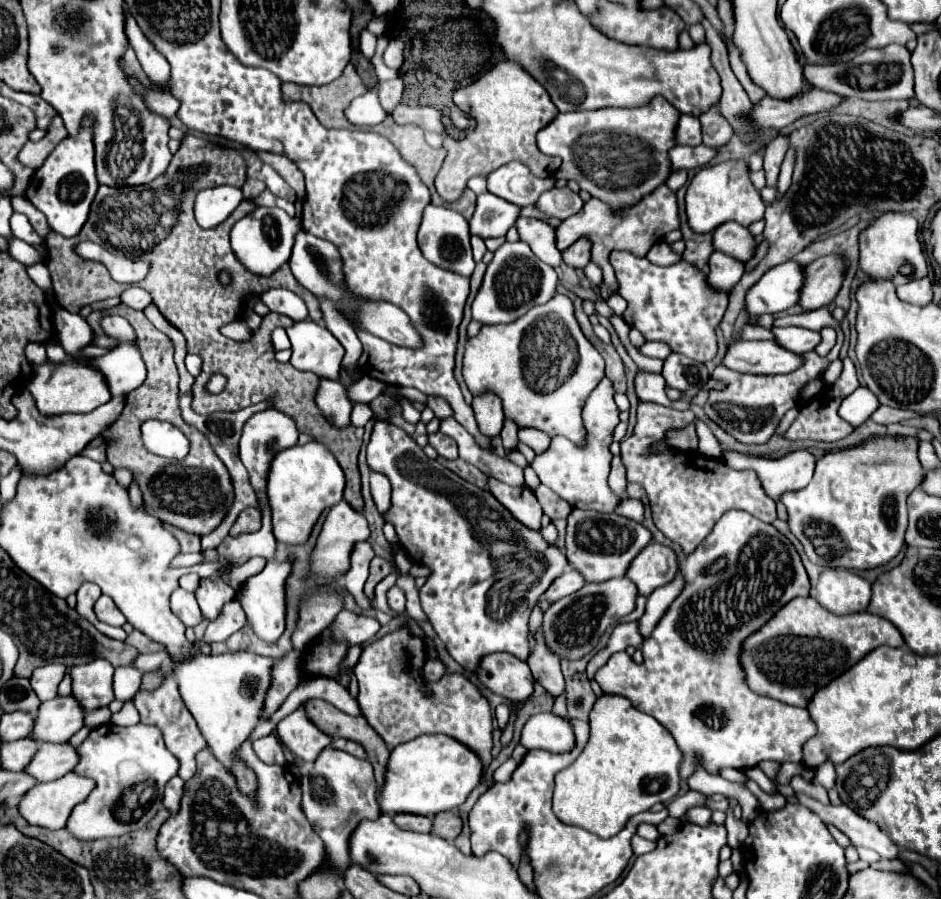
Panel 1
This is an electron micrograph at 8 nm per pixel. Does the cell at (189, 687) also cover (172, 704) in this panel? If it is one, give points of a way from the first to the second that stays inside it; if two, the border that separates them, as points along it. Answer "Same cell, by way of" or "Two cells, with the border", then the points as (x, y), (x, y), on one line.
Two cells, with the border (173, 675), (182, 700), (197, 722), (207, 745)

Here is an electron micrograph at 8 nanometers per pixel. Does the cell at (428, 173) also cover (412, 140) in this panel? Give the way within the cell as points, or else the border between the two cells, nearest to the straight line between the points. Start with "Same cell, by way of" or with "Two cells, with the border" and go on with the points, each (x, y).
Same cell, by way of (419, 156)

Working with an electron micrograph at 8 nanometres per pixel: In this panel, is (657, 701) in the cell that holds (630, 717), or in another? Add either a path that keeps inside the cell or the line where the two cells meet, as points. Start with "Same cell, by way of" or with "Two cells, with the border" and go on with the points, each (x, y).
Two cells, with the border (604, 693), (619, 694), (626, 697), (640, 712), (645, 712), (658, 720), (674, 737), (677, 749), (680, 749), (680, 752)

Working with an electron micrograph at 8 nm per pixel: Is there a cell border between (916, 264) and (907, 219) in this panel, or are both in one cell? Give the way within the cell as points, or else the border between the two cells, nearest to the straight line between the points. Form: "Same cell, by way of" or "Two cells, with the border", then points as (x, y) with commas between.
Same cell, by way of (898, 242)

